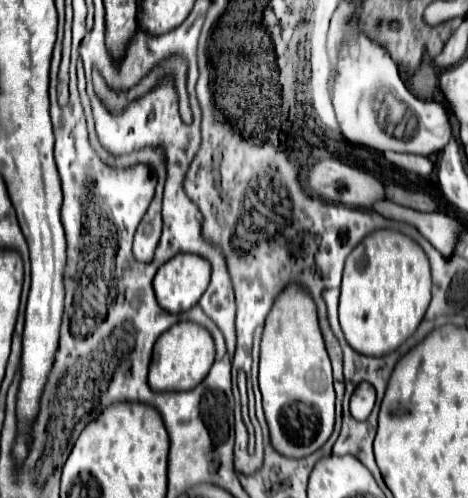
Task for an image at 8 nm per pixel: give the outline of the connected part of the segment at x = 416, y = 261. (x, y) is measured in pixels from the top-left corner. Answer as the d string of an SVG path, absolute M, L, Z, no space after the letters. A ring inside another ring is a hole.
M396 230L370 232L346 258L340 294L340 326L352 348L368 356L394 352L422 322L430 304L430 264L424 250Z

